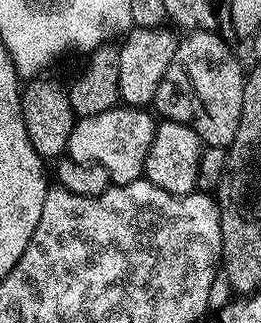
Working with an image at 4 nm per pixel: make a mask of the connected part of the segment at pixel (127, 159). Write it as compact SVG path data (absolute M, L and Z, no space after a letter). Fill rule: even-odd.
M114 108L107 112L99 112L99 116L94 118L77 118L69 137L68 157L75 163L102 166L109 174L109 181L112 185L122 186L138 181L145 171L145 160L155 129L154 115L152 113L149 115L149 112L145 108Z

